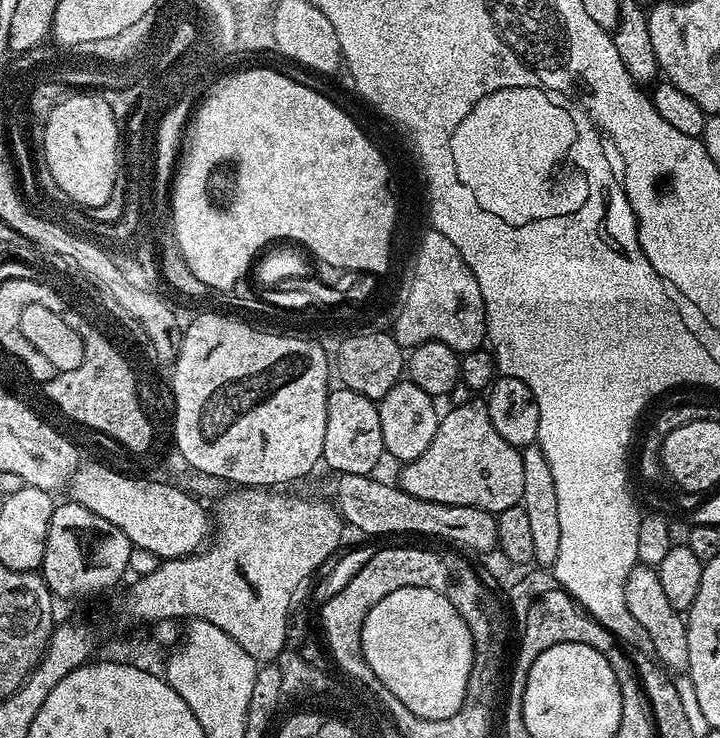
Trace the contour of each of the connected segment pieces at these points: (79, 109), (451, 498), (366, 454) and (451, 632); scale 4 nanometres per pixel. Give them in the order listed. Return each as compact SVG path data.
M69 94L61 105L50 111L44 124L45 140L42 147L42 161L50 168L54 182L65 192L67 199L81 204L84 210L100 207L111 198L111 192L118 183L116 177L116 151L122 148L122 128L113 112L113 105L100 96L76 96Z
M469 402L457 408L449 407L447 411L440 417L434 442L416 460L409 460L401 467L404 469L398 487L419 500L481 508L493 514L521 503L524 498L522 451L494 430L487 403Z
M336 386L328 393L326 402L326 438L324 439L323 463L329 464L333 473L362 474L375 473L380 459L385 459L382 442L382 422L377 401L366 398L354 390Z
M399 588L394 590L394 594L386 594L386 598L382 598L382 602L375 604L370 610L370 614L366 614L364 625L360 631L360 654L364 657L365 662L369 664L370 670L384 684L391 699L422 718L442 718L450 711L452 706L460 704L460 691L467 689L470 670L472 669L470 630L466 626L466 622L462 622L458 610L454 610L454 606L448 601L447 595L444 592L436 592L432 588Z

